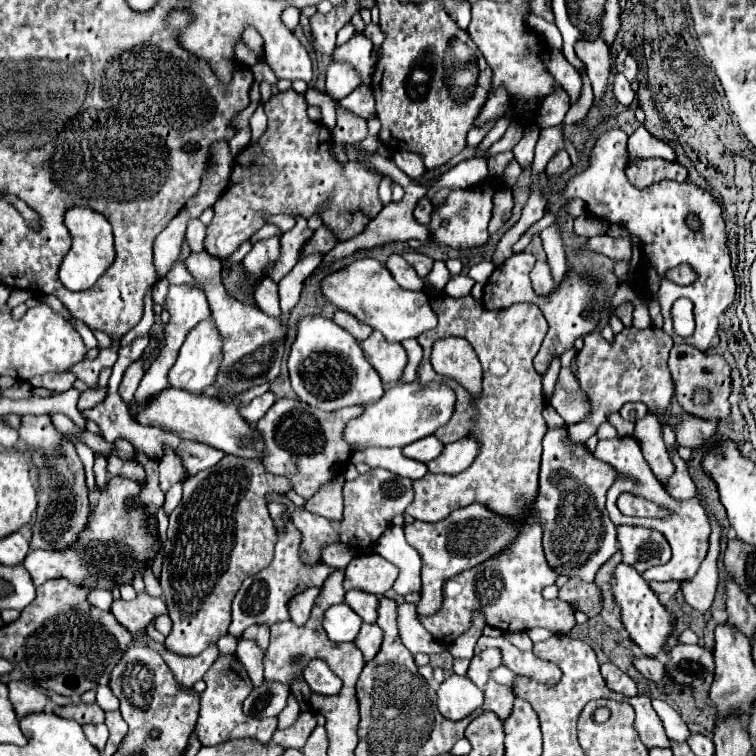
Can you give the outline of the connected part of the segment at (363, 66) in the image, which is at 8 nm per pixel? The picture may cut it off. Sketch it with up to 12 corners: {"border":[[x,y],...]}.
{"border":[[356,34],[334,50],[332,62],[352,66],[370,82],[374,46]]}

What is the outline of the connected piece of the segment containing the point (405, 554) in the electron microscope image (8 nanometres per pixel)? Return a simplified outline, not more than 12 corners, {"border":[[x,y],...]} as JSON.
{"border":[[388,526],[374,552],[399,575],[396,594],[421,593],[420,556],[404,540],[402,526]]}

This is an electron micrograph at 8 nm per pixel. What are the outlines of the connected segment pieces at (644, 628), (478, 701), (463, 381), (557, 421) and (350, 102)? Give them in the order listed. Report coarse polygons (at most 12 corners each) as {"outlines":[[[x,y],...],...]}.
{"outlines":[[[632,566],[610,586],[622,624],[642,654],[656,656],[674,618]],[[452,674],[438,688],[438,710],[460,720],[482,706],[484,692]],[[458,336],[434,342],[432,368],[476,400],[482,366]],[[550,404],[544,406],[542,416],[550,428],[564,426],[564,420],[552,410]],[[362,84],[339,101],[342,108],[372,118],[375,99]]]}

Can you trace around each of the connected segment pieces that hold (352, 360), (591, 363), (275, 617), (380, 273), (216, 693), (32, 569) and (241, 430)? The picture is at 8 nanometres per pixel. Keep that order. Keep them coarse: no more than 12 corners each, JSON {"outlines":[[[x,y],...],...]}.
{"outlines":[[[334,320],[298,322],[298,398],[332,412],[384,394],[360,342]],[[624,328],[584,336],[578,382],[592,414],[568,426],[584,444],[628,400],[668,408],[672,338]],[[280,514],[276,554],[232,602],[230,634],[288,620],[286,604],[334,570],[304,566],[300,532]],[[374,258],[324,276],[330,304],[388,342],[436,328],[426,292]],[[236,656],[204,674],[196,734],[204,746],[234,738],[268,744],[277,717],[242,710],[253,689]],[[110,478],[78,540],[30,550],[34,586],[132,584],[162,550],[140,486]],[[166,388],[134,414],[184,440],[260,458],[234,402]]]}

